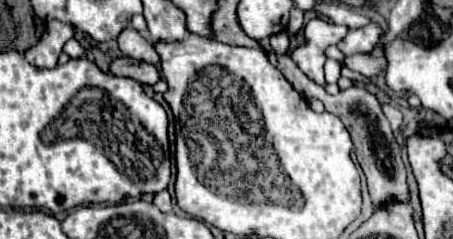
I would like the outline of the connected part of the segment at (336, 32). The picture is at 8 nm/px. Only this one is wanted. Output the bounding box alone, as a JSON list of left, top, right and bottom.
[290,18,348,86]

